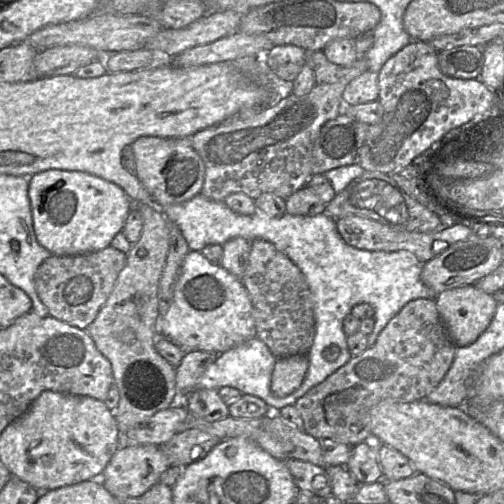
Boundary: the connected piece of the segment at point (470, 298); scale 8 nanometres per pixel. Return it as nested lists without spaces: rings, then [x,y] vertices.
[[[465,285],[439,293],[434,299],[448,337],[455,346],[468,346],[486,330],[495,314],[498,302],[475,285]]]

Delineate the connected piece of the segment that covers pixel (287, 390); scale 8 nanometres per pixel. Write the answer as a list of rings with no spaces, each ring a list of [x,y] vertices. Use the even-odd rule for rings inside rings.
[[[306,354],[277,359],[271,378],[273,395],[282,398],[291,394],[303,382],[307,370],[308,358]]]

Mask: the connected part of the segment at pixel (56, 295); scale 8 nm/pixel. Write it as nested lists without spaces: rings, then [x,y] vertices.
[[[109,245],[89,254],[51,255],[45,259],[35,272],[34,282],[49,316],[86,330],[109,298],[126,258],[127,254]]]

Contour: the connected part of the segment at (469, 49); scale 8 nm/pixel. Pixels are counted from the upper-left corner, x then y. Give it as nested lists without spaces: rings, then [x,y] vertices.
[[[474,45],[438,51],[437,58],[441,72],[458,79],[479,78],[484,63],[483,48]]]

